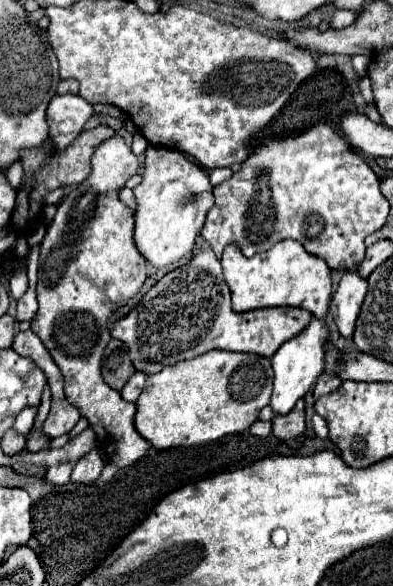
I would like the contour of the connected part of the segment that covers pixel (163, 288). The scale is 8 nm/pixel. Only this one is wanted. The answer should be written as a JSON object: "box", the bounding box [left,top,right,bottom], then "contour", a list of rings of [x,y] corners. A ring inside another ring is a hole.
{"box":[111,249,309,375],"contour":[[[209,249],[193,257],[189,263],[167,273],[161,281],[157,281],[153,289],[141,299],[141,303],[127,317],[117,321],[117,325],[111,329],[111,337],[121,339],[123,343],[129,345],[131,361],[137,371],[151,375],[151,373],[161,371],[167,365],[193,359],[211,349],[243,351],[243,353],[271,357],[281,347],[281,343],[295,337],[307,323],[309,323],[309,313],[297,307],[269,307],[269,309],[255,309],[255,311],[245,311],[245,313],[233,311],[231,291],[225,283],[221,263],[215,257],[215,253]]]}

